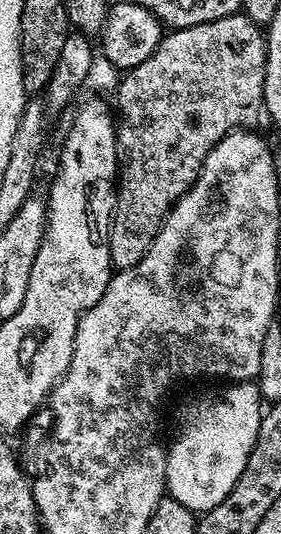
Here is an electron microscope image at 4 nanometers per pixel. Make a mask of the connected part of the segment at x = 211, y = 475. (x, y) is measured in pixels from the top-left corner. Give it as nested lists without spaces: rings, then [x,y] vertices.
[[[239,381],[219,389],[222,390],[215,397],[206,393],[183,411],[182,426],[174,442],[169,442],[166,455],[166,492],[196,515],[209,513],[212,507],[225,499],[232,487],[236,487],[236,479],[240,479],[240,471],[244,471],[244,463],[248,463],[248,455],[252,455],[252,447],[264,416],[264,400],[257,384]]]

